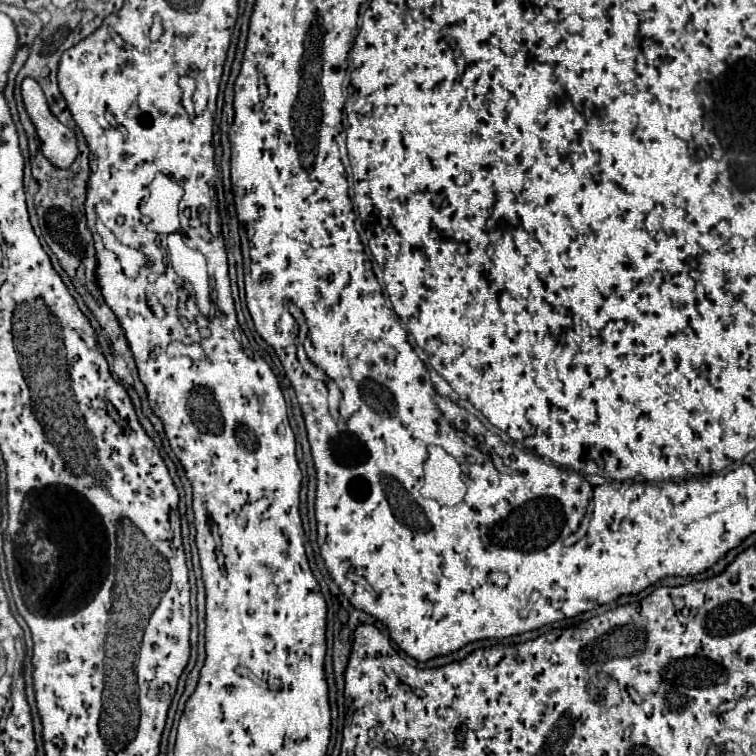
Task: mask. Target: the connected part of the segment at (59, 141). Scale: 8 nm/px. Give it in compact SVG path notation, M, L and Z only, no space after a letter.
M26 78L22 82L22 98L26 104L26 110L36 126L40 148L44 156L56 164L58 168L68 168L76 158L76 138L70 128L60 124L46 104L46 98L32 78Z

